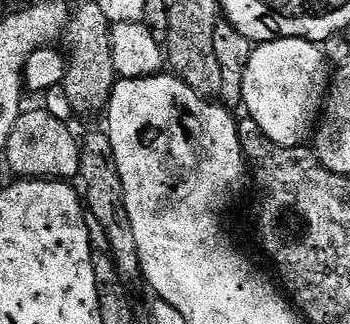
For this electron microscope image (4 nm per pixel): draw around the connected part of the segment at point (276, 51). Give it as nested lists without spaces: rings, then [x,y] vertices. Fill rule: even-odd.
[[[303,38],[260,42],[251,51],[243,77],[242,105],[273,144],[301,146],[312,137],[329,89],[329,63],[322,49]]]

